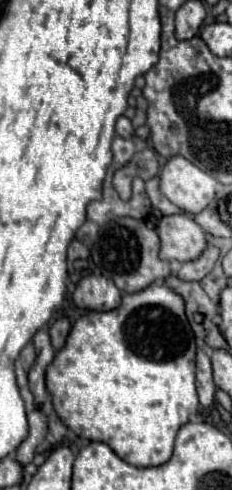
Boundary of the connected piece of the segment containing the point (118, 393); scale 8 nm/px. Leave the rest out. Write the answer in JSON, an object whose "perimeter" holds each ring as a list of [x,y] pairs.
{"perimeter":[[[153,283],[151,287],[139,291],[137,295],[125,295],[123,303],[119,309],[115,311],[105,311],[105,313],[97,313],[91,311],[87,315],[83,315],[81,319],[77,319],[77,323],[73,325],[65,347],[55,355],[53,363],[47,367],[47,389],[53,395],[53,407],[55,413],[61,417],[61,421],[79,437],[87,437],[91,441],[101,441],[107,443],[123,461],[135,465],[135,467],[157,467],[169,461],[171,453],[173,453],[173,441],[177,431],[191,421],[191,417],[195,417],[199,413],[199,399],[197,399],[197,391],[195,391],[195,337],[193,331],[189,327],[189,321],[185,317],[185,307],[183,307],[183,299],[173,293],[169,287],[165,287],[163,283]]]}

